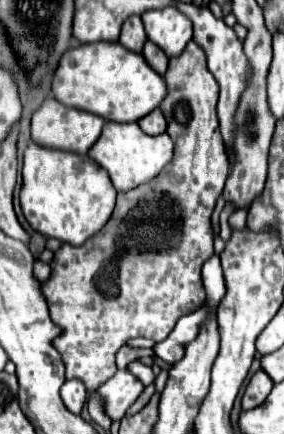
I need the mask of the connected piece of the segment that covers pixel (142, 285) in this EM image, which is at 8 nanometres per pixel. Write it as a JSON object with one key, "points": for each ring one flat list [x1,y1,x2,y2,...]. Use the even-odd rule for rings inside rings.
{"points":[[194,40,186,44,180,56,170,58,164,80,168,94,162,100,160,110,168,122,166,132,176,144,174,160,150,184,118,194,114,214,98,234,88,238,82,246,62,244,50,264,50,278,42,282,50,318,60,328,60,336,56,336,52,344,62,356,66,378,82,380,88,392,94,392,98,384,114,376,114,356,128,340,142,336,152,338,154,342,162,342,172,332,178,318,200,308,206,298,200,270,202,264,214,254,210,216,230,174,228,154,216,116,218,82,206,66,206,54],[110,264,116,268,116,272,110,272]]}

